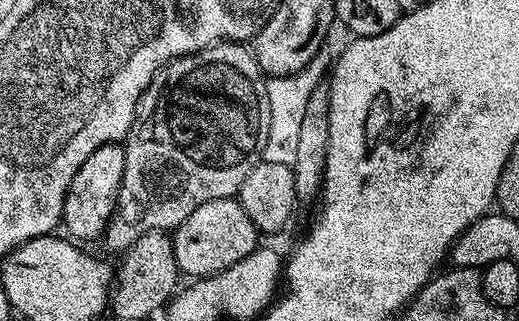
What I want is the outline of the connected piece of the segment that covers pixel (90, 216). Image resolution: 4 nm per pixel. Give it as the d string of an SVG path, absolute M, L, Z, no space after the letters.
M124 144L104 145L86 159L79 171L75 171L75 179L71 179L71 187L67 187L61 212L63 229L66 229L64 232L70 238L86 243L85 241L91 240L92 237L100 238L104 234L113 213L117 210L117 192L123 179L124 158Z

